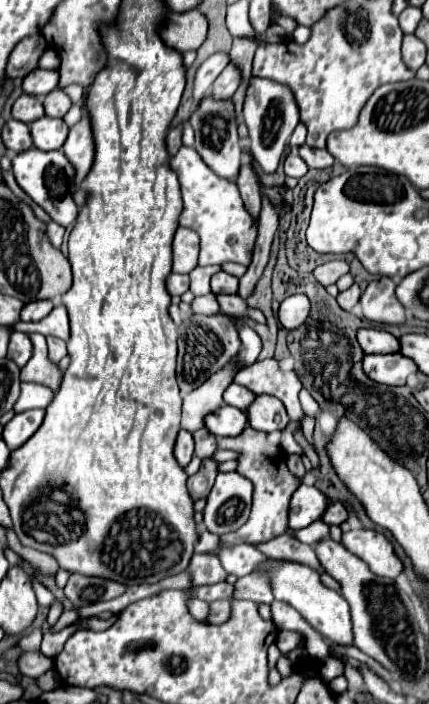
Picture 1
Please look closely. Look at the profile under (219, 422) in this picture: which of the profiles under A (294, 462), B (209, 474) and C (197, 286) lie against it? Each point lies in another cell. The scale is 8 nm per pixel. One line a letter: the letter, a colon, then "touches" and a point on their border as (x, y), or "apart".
A: apart
B: apart
C: apart

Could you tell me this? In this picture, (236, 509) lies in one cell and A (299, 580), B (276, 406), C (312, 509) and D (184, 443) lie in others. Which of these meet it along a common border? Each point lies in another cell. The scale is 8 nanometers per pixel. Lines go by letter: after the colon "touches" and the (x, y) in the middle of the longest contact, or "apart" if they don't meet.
A: apart
B: apart
C: apart
D: apart

